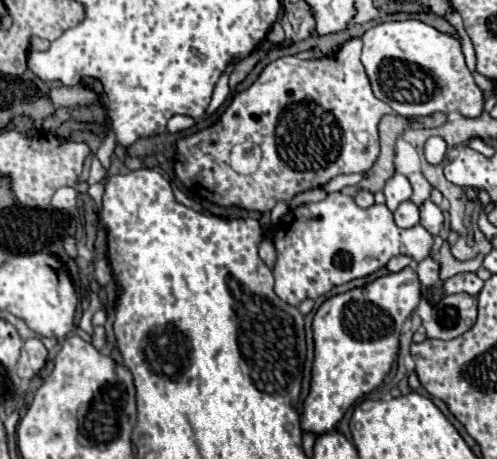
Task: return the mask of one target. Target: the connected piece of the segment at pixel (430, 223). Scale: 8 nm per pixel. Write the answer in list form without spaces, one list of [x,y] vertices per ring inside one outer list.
[[[426,200],[422,206],[420,206],[420,216],[422,216],[422,226],[426,230],[442,230],[444,226],[444,216],[442,216],[442,210],[432,202],[432,200]]]

